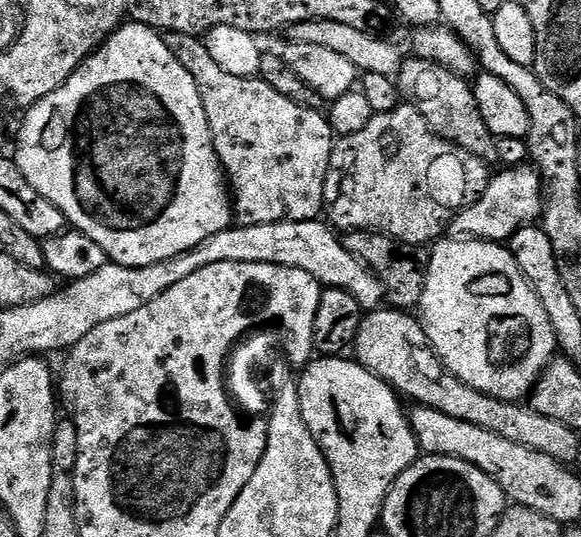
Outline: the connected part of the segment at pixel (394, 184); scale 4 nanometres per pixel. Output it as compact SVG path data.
M401 104L393 112L376 114L361 132L336 141L325 180L325 218L339 232L373 230L388 234L404 246L427 246L442 239L450 231L452 220L483 195L489 181L487 170L488 163L434 134L414 106Z

